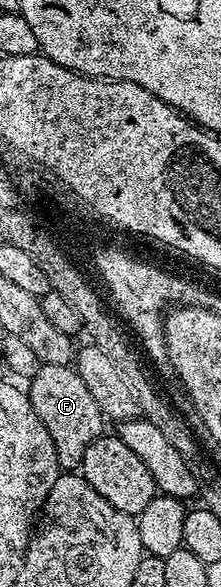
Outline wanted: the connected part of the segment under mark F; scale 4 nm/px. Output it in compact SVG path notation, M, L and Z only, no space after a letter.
M39 365L38 371L29 379L28 384L30 403L36 416L40 416L44 428L48 428L48 436L52 436L59 467L66 472L77 471L84 460L84 452L88 452L91 444L104 434L104 415L96 404L96 399L92 392L88 392L84 380L80 380L73 365Z

